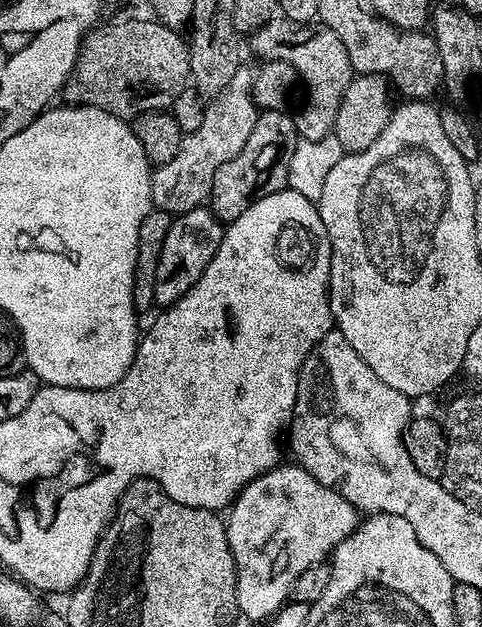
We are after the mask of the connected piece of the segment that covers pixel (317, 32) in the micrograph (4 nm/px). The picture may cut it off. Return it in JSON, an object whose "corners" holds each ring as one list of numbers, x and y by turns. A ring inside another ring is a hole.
{"corners":[[275,17,264,27,251,33,250,40,252,40,253,53,261,55,261,60,277,59,294,65,299,82,302,84,302,91,308,94,300,107,300,112,295,112,294,115,297,136,306,141,322,141,322,137,333,134,332,126,338,117,338,105,342,105,342,93,346,93,350,81,354,78,350,57,346,57,346,48,343,47,342,41,338,41,338,33,315,22,295,23,283,17]]}

